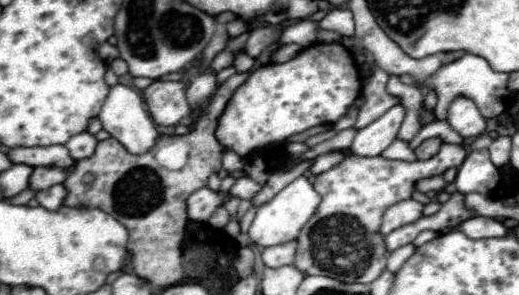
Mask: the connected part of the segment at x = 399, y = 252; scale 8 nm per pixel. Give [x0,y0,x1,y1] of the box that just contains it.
[388,243,414,273]

